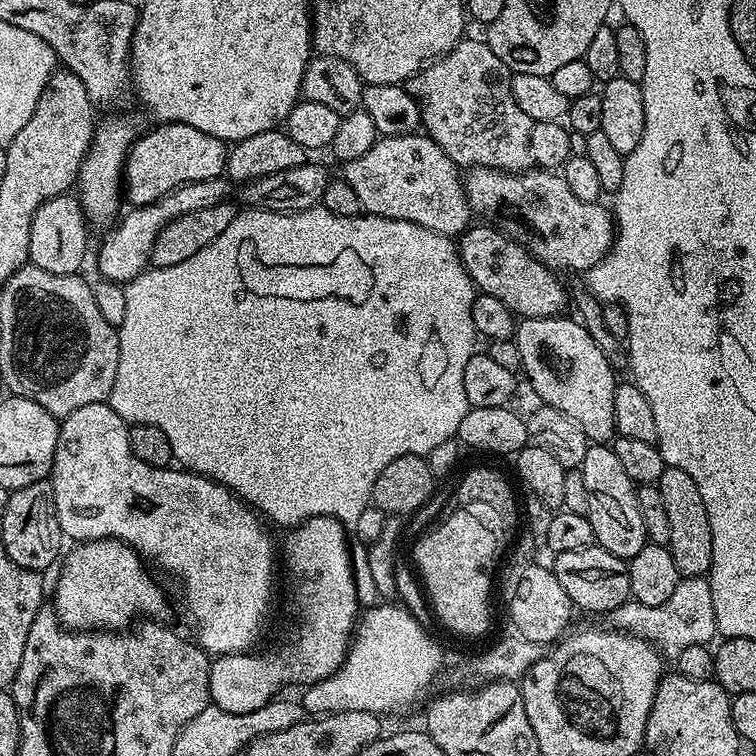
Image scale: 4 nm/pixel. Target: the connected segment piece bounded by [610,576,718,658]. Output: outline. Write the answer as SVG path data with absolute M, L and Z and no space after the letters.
M686 576L680 579L678 586L674 586L674 594L670 594L670 598L662 602L662 606L646 606L629 598L611 612L610 620L619 631L647 640L668 658L682 654L682 650L689 646L711 645L718 636L714 598L710 598L710 586L703 576Z

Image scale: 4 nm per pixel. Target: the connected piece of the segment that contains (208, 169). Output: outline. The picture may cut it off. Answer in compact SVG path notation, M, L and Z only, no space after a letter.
M168 122L141 135L128 152L125 164L123 191L129 205L153 204L175 188L190 182L206 182L215 176L224 176L228 167L228 148L225 141L211 131L195 124Z

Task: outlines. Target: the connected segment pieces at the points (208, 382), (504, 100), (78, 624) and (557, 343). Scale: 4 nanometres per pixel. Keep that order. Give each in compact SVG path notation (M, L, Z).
M248 206L236 212L234 222L230 222L230 226L226 226L226 230L222 230L222 234L218 234L218 238L214 238L214 242L210 242L210 246L202 246L202 250L198 250L198 254L186 258L186 262L178 262L178 266L149 267L147 270L139 272L133 280L123 285L123 290L126 296L126 316L118 327L120 333L118 374L114 378L114 386L112 393L108 395L107 403L111 404L112 409L129 425L153 424L158 426L158 430L162 430L162 434L166 434L166 438L170 438L172 459L177 465L183 466L187 471L198 472L202 476L209 476L210 479L224 484L232 489L237 496L251 504L257 512L267 517L273 525L275 525L274 523L285 524L283 527L291 530L303 520L329 516L342 525L355 526L362 512L372 504L372 491L374 490L374 482L378 482L378 474L382 474L382 470L386 470L386 466L390 466L390 462L394 462L394 458L402 458L403 456L427 458L438 446L442 446L442 442L453 439L459 433L462 418L466 418L468 413L470 405L466 398L464 375L466 374L466 362L470 362L470 358L477 351L478 333L474 319L471 317L471 307L474 306L478 289L472 283L470 274L466 274L466 270L462 266L457 241L451 236L443 236L434 230L426 230L426 226L418 226L414 222L406 222L405 220L367 214L339 216L338 214L330 214L330 210L326 210L322 206L301 212L271 212L265 208Z
M465 38L453 46L451 52L437 56L420 69L406 87L420 105L420 122L423 131L458 166L470 168L497 168L503 172L527 172L533 167L530 154L530 130L533 120L514 102L512 93L513 73L490 50L483 39Z
M86 540L72 546L59 565L56 593L51 593L50 604L60 623L69 630L124 630L141 618L160 618L164 612L164 592L151 576L149 565L128 544L120 540Z
M564 314L521 319L515 325L514 339L523 375L538 390L545 405L573 419L589 441L611 441L616 431L614 390L618 373L610 366L606 354L598 350L598 342L590 338L585 328Z

